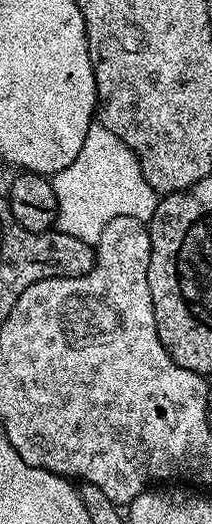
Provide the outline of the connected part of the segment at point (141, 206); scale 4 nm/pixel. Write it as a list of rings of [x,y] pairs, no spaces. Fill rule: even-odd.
[[[94,123],[89,126],[87,135],[83,139],[83,151],[75,155],[75,163],[63,171],[52,174],[53,190],[57,200],[56,228],[67,235],[83,239],[91,246],[96,246],[103,235],[105,225],[116,217],[134,217],[148,223],[153,217],[159,197],[147,183],[143,171],[139,167],[137,157],[114,133],[108,133],[105,126]]]

